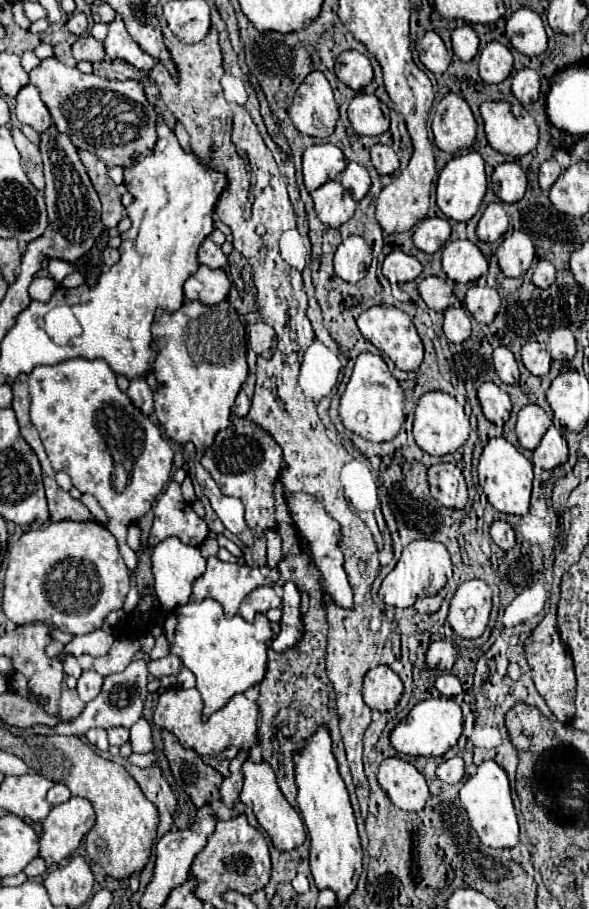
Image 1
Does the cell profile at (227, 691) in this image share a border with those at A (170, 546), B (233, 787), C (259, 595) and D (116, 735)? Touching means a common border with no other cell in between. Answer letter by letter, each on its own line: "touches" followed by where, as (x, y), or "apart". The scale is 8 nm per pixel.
A: touches (177, 606)
B: apart
C: touches (254, 617)
D: apart

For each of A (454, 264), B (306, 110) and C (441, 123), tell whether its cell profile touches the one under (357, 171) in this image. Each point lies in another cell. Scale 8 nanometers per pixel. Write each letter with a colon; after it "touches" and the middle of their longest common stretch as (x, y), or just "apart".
A: apart
B: apart
C: apart

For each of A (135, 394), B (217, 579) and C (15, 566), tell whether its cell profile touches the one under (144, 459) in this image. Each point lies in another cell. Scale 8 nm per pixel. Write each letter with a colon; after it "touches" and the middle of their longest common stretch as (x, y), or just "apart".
A: touches (136, 407)
B: apart
C: touches (124, 562)

